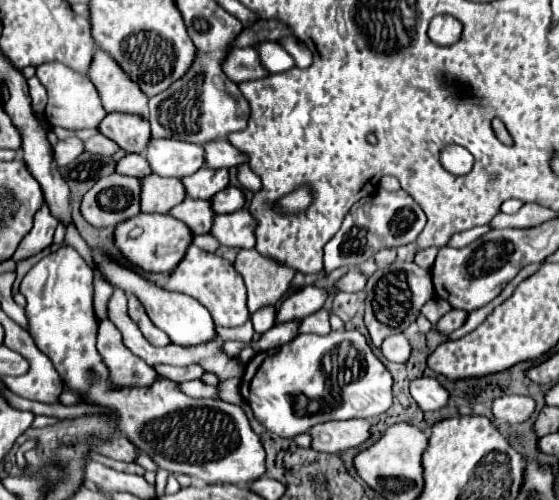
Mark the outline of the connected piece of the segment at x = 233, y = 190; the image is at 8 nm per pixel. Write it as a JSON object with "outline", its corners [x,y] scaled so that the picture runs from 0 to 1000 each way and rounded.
{"outline":[[[408,372],[404,380],[390,384],[390,392],[383,392],[379,400],[379,416],[386,428],[408,428],[408,424],[422,424],[429,416],[436,416],[440,396],[436,384],[422,372]]]}

